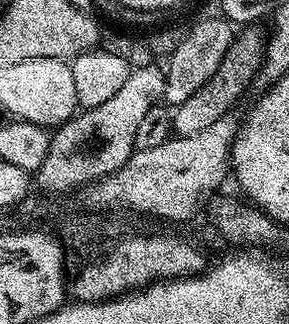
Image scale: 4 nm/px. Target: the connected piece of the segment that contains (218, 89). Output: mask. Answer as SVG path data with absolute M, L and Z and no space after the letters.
M261 27L242 28L234 36L227 55L223 55L223 63L219 63L219 71L215 71L215 75L211 75L211 79L207 79L207 83L203 87L199 87L199 91L195 91L195 95L191 95L191 99L183 99L183 103L172 110L173 131L176 136L190 137L199 131L207 131L207 127L211 127L211 123L215 123L215 119L223 119L234 112L233 104L248 91L249 84L255 81L261 68L261 60L265 57L267 33L266 30L257 28Z

